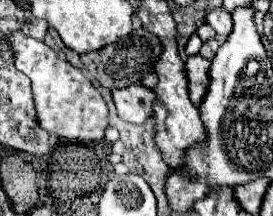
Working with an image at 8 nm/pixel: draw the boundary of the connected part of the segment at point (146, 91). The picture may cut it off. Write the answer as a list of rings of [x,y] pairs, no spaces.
[[[131,84],[121,90],[113,90],[113,102],[117,106],[117,114],[125,122],[143,124],[153,118],[155,92],[143,84]]]

